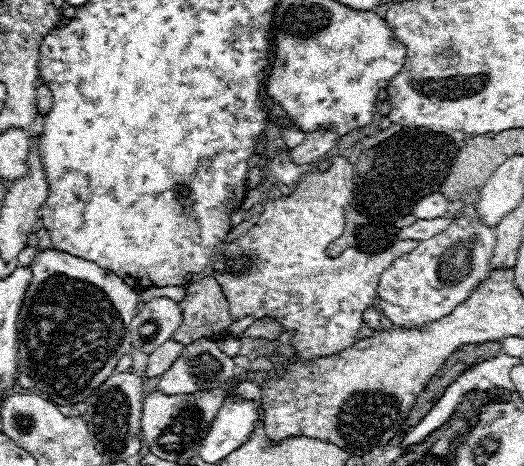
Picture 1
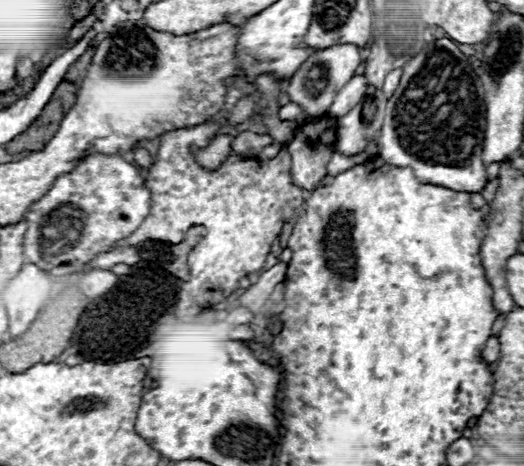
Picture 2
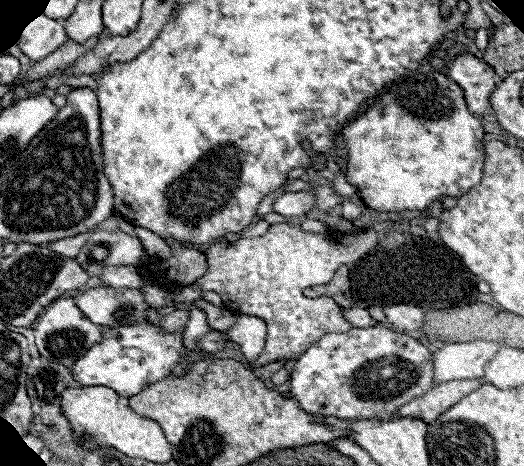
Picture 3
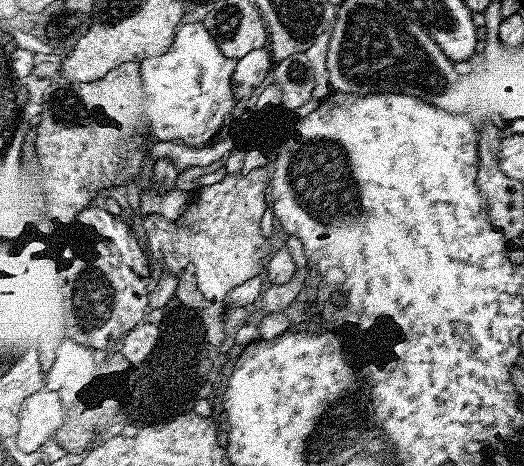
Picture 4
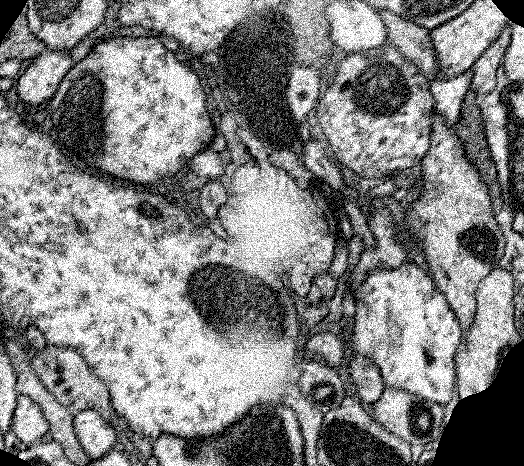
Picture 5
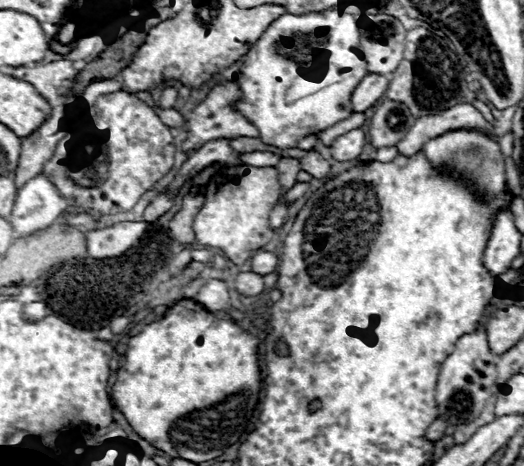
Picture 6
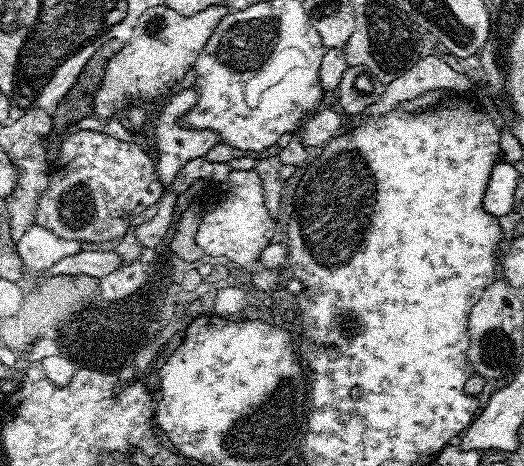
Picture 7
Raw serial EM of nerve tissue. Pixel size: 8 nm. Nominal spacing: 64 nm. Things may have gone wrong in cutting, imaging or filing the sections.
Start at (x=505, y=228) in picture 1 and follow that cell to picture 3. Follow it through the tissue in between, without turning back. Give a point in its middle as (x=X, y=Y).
(x=427, y=407)

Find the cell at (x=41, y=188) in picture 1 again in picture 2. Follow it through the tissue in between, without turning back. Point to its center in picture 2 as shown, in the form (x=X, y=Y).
(x=504, y=230)

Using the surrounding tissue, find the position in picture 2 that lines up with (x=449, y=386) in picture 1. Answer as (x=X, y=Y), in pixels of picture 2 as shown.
(x=48, y=105)

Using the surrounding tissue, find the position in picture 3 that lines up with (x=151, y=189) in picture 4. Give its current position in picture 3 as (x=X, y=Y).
(x=245, y=350)

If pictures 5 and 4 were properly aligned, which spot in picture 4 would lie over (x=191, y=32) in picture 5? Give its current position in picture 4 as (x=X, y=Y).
(x=204, y=442)

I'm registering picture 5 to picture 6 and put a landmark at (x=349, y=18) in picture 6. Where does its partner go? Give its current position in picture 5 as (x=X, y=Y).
(x=444, y=397)

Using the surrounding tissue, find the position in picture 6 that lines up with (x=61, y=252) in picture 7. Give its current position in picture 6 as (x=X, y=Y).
(x=63, y=202)

